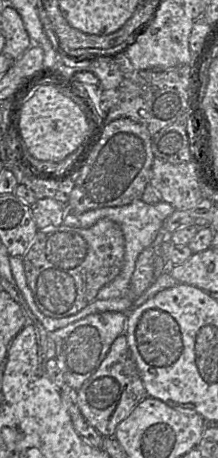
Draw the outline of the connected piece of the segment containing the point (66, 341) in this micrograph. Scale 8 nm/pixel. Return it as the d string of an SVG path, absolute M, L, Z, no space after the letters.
M102 312L89 315L54 332L48 332L55 343L54 359L63 375L65 386L79 390L99 368L114 340L124 333L127 312Z

